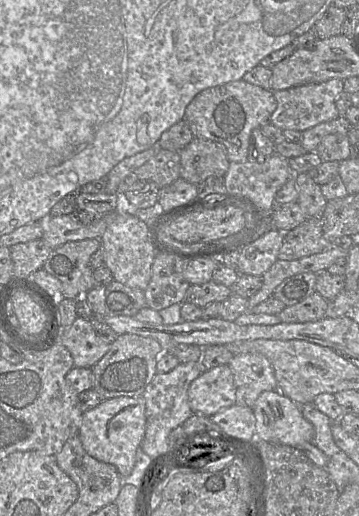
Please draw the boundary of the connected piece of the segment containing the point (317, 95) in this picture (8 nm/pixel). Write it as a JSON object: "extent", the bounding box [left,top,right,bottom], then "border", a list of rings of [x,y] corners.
{"extent":[269,79,343,132],"border":[[[330,79],[322,83],[274,91],[277,108],[270,116],[269,121],[282,130],[293,129],[303,132],[320,123],[338,118],[340,115],[336,108],[336,98],[343,91],[343,83],[342,79]]]}

